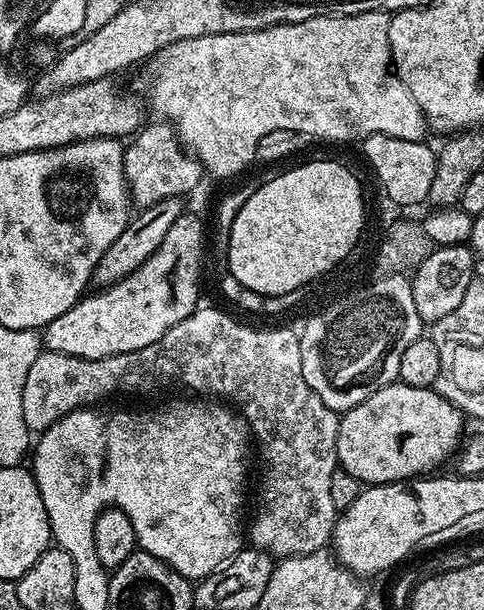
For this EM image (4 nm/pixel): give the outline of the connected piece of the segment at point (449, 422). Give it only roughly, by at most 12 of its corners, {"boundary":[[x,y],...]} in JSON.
{"boundary":[[380,387],[345,410],[338,463],[366,485],[455,456],[464,414],[433,389]]}

